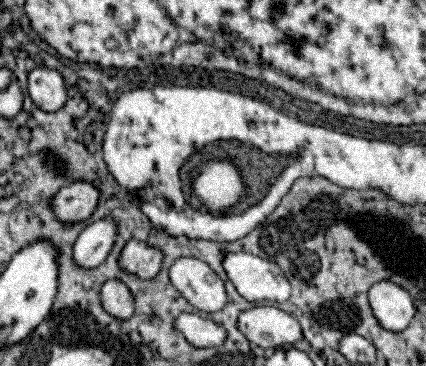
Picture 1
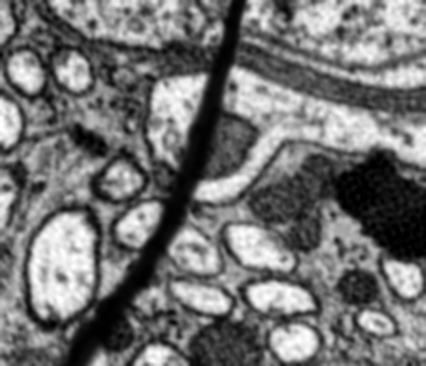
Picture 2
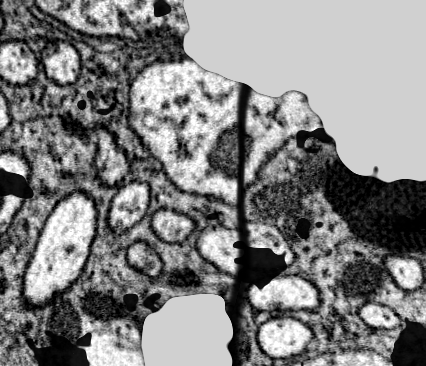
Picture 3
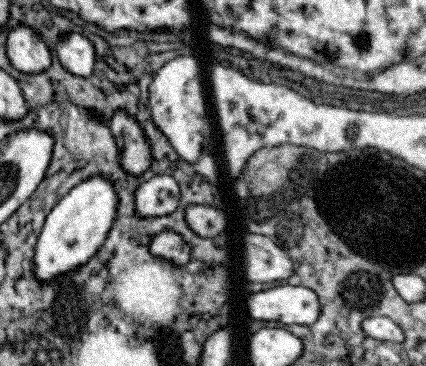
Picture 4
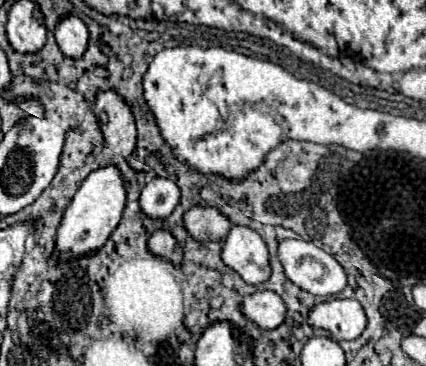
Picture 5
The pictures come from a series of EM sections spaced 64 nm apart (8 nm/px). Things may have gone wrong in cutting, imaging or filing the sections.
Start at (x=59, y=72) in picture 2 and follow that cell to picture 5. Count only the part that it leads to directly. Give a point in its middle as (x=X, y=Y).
(x=72, y=35)

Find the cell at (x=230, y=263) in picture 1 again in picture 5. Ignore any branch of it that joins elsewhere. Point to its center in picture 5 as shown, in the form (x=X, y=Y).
(x=310, y=268)

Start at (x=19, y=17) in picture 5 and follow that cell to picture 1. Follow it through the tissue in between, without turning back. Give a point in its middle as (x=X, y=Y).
(x=3, y=93)

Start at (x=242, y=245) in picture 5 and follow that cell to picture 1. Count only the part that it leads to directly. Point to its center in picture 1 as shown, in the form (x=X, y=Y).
(x=194, y=278)

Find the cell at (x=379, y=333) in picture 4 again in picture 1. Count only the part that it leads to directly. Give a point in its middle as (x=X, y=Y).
(x=358, y=350)

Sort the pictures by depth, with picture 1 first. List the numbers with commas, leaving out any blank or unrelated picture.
1, 2, 3, 4, 5

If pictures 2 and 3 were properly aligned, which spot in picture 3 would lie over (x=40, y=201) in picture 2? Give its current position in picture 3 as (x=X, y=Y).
(x=42, y=202)

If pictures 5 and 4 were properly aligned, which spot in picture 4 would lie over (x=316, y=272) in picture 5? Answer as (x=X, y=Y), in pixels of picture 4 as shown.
(x=264, y=262)

